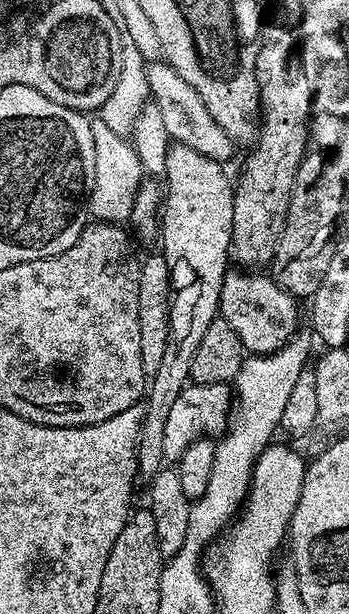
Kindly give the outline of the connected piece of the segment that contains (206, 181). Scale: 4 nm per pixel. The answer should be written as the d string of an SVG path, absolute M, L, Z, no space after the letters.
M175 143L168 146L166 167L162 174L162 185L166 192L162 197L158 233L162 239L160 251L167 261L170 275L170 345L146 393L139 435L140 450L136 453L136 467L141 474L155 475L165 464L162 435L167 416L191 378L194 354L206 329L219 314L217 311L224 295L221 287L228 272L226 261L230 259L234 223L234 185L231 180L228 182L223 169L219 162L211 161L190 147Z

